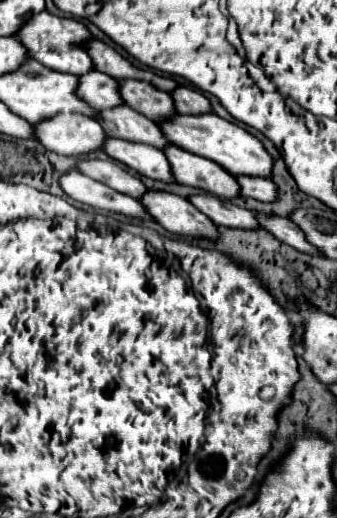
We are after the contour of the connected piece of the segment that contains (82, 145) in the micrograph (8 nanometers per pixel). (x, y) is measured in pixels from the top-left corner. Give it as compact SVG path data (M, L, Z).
M61 112L33 124L33 136L47 150L65 156L95 152L105 140L105 132L99 122L79 112Z

